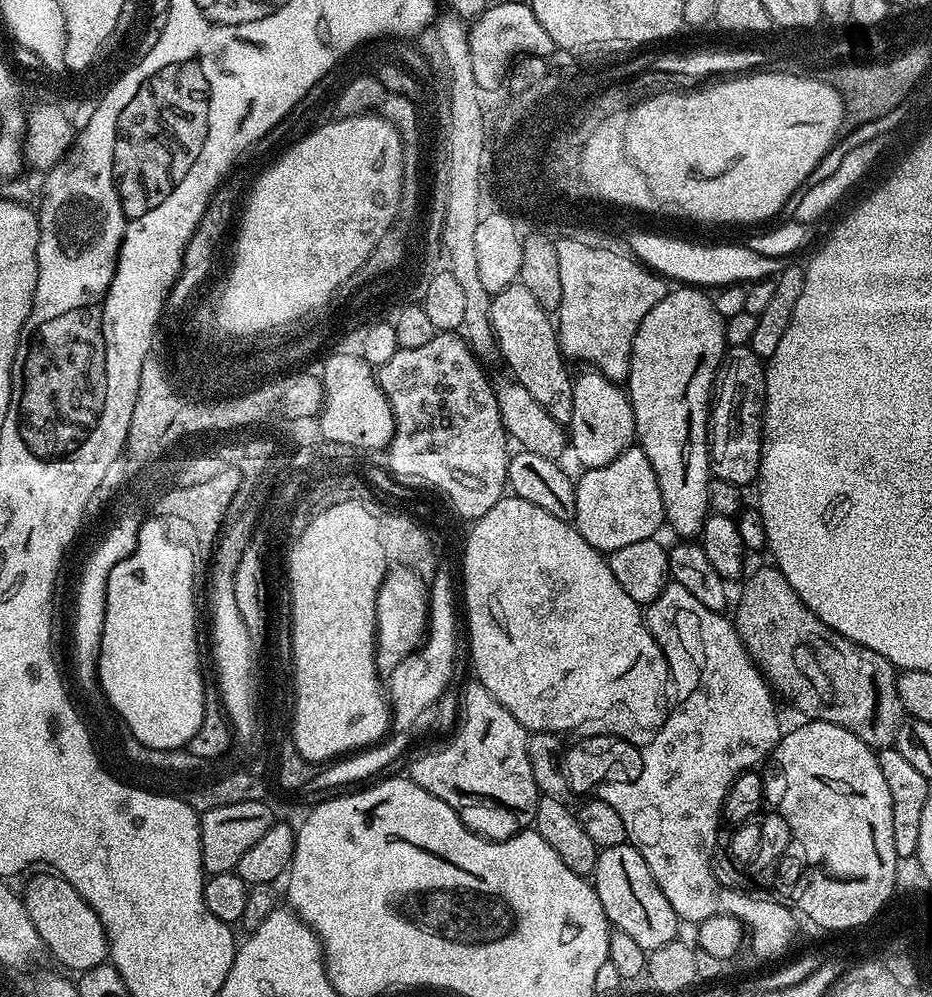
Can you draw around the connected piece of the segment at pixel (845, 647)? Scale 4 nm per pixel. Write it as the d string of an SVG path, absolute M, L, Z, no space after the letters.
M760 568L744 584L734 615L736 633L742 638L752 661L769 681L780 680L784 688L800 692L801 717L808 720L825 720L850 730L873 750L895 745L898 726L906 719L902 698L898 698L897 669L882 654L861 644L850 642L842 634L830 630L805 606L795 590L786 582L779 568Z

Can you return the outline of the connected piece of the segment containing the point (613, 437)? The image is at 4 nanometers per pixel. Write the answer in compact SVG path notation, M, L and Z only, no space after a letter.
M584 370L573 379L574 414L566 426L570 452L576 455L581 469L606 466L625 450L633 447L636 440L636 419L627 391L617 381L607 380L600 372Z

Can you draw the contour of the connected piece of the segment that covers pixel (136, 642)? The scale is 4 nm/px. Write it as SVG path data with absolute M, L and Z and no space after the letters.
M151 527L143 534L138 534L136 544L139 553L131 555L127 563L132 566L132 577L123 576L120 570L113 572L110 583L106 586L106 614L104 615L104 629L100 639L99 657L99 682L106 699L111 704L111 709L124 720L125 726L132 732L134 739L146 745L146 747L157 748L158 750L170 751L172 749L183 749L198 734L198 726L202 726L202 714L204 713L204 685L206 677L200 673L200 652L195 648L198 645L197 639L190 636L190 630L194 626L190 618L190 602L193 598L188 593L190 583L190 557L184 548L173 546L166 542L161 536L160 527Z

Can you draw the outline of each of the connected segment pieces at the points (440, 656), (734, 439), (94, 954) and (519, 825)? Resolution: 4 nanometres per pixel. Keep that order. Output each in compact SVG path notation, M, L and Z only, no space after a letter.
M442 568L437 569L430 590L429 629L426 639L417 651L402 661L386 682L390 716L395 727L408 725L422 709L437 704L441 695L449 689L449 682L454 678L454 620L457 615L450 576Z
M751 346L728 348L723 368L714 388L714 403L710 408L710 472L715 479L737 486L751 485L760 475L760 442L764 431L764 399L766 398L765 365Z
M59 874L36 876L22 891L26 914L38 930L38 938L47 948L48 955L60 968L69 968L76 974L90 970L109 959L108 939L98 914Z
M471 682L464 688L464 700L458 704L458 721L460 725L456 728L456 733L452 736L452 741L445 748L440 748L437 752L428 752L425 756L420 756L412 764L410 778L422 790L434 794L434 798L442 798L453 810L460 815L460 821L464 823L472 832L486 837L488 840L509 840L517 832L525 831L535 821L538 802L541 798L541 791L534 782L534 774L530 770L530 758L527 754L528 739L530 733L527 728L523 728L478 682Z

